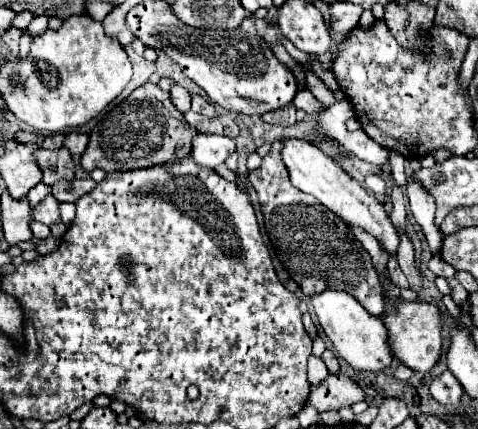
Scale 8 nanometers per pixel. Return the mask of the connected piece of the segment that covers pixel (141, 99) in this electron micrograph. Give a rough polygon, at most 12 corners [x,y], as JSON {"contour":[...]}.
{"contour":[[147,83],[89,133],[81,167],[105,173],[183,159],[197,135]]}

